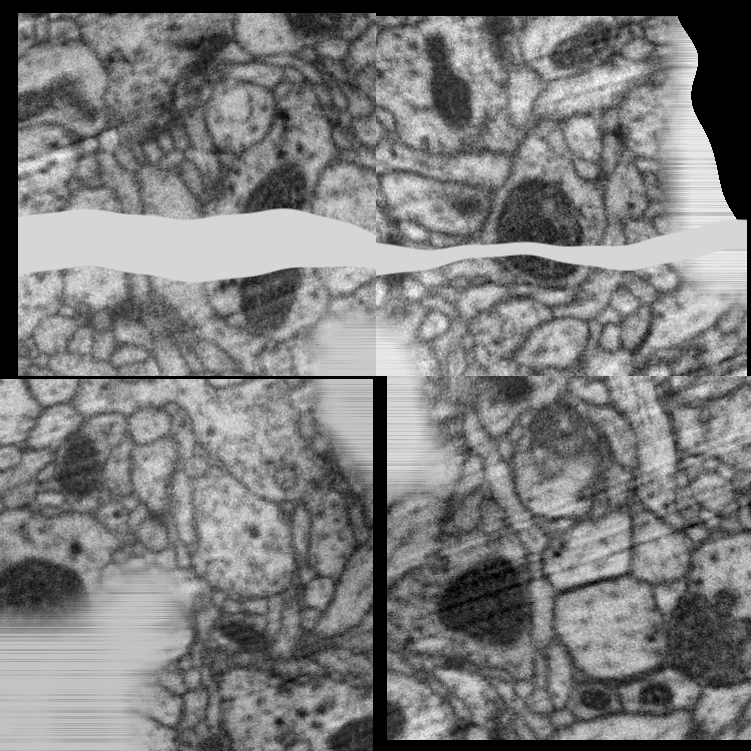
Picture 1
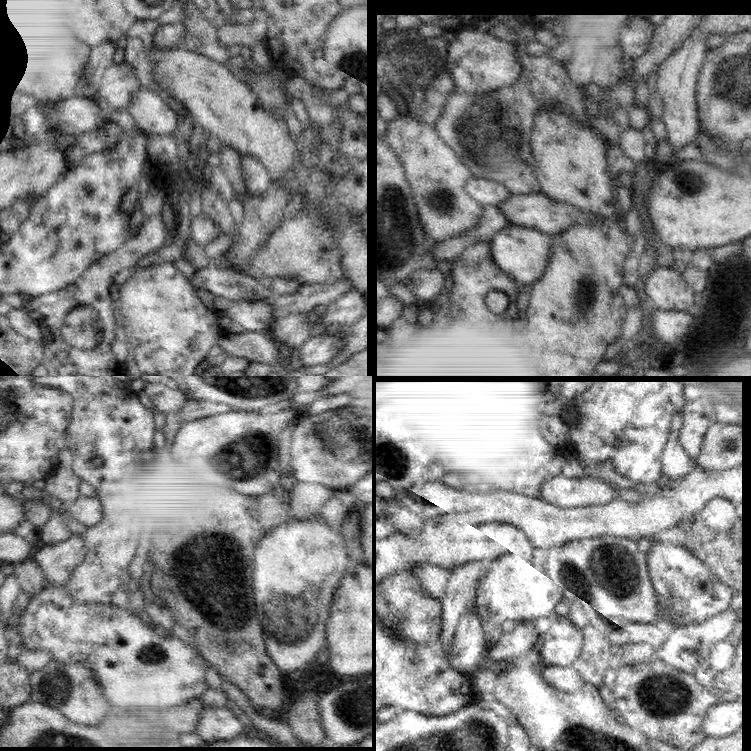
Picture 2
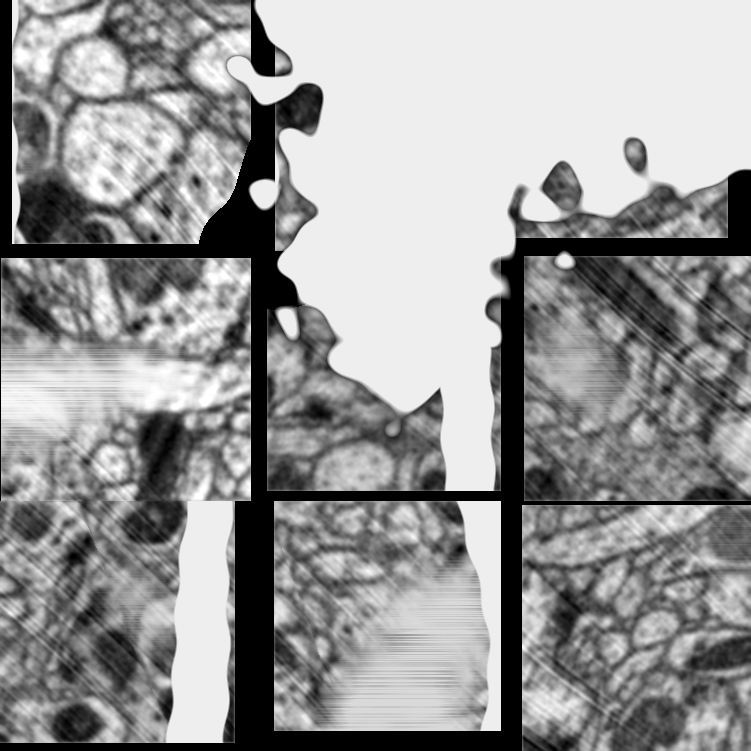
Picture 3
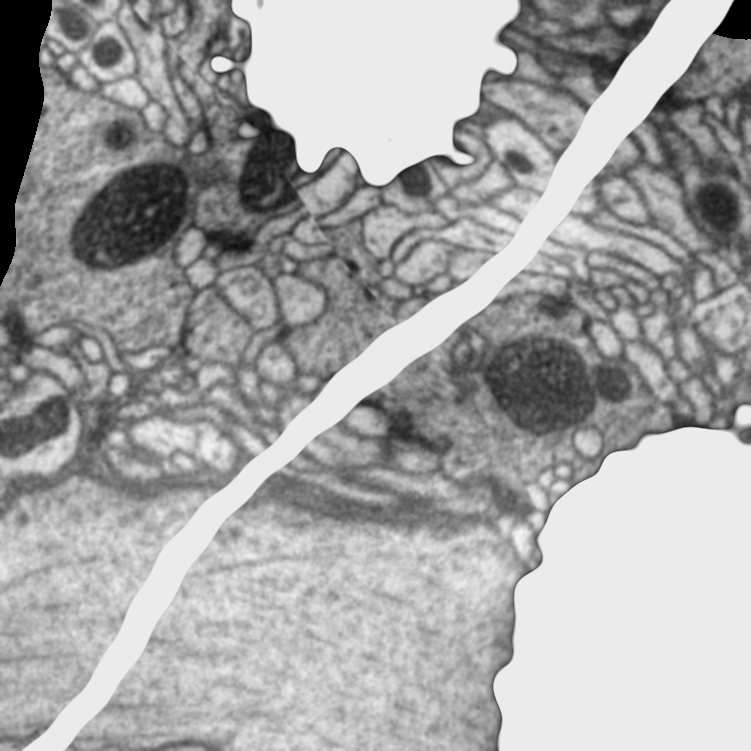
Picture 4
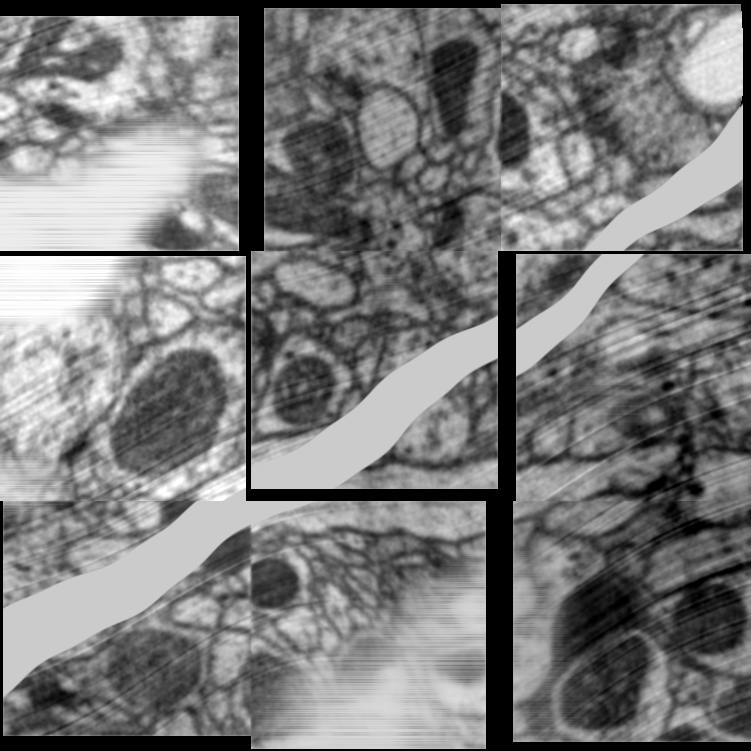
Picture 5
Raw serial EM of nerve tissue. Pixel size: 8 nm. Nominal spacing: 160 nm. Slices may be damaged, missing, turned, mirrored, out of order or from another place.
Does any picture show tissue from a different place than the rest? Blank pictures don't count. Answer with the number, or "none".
4

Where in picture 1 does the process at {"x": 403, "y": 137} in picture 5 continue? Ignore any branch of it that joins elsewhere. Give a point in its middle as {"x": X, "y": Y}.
{"x": 351, "y": 206}

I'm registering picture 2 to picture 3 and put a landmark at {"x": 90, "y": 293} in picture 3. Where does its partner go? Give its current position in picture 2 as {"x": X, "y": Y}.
{"x": 665, "y": 116}

